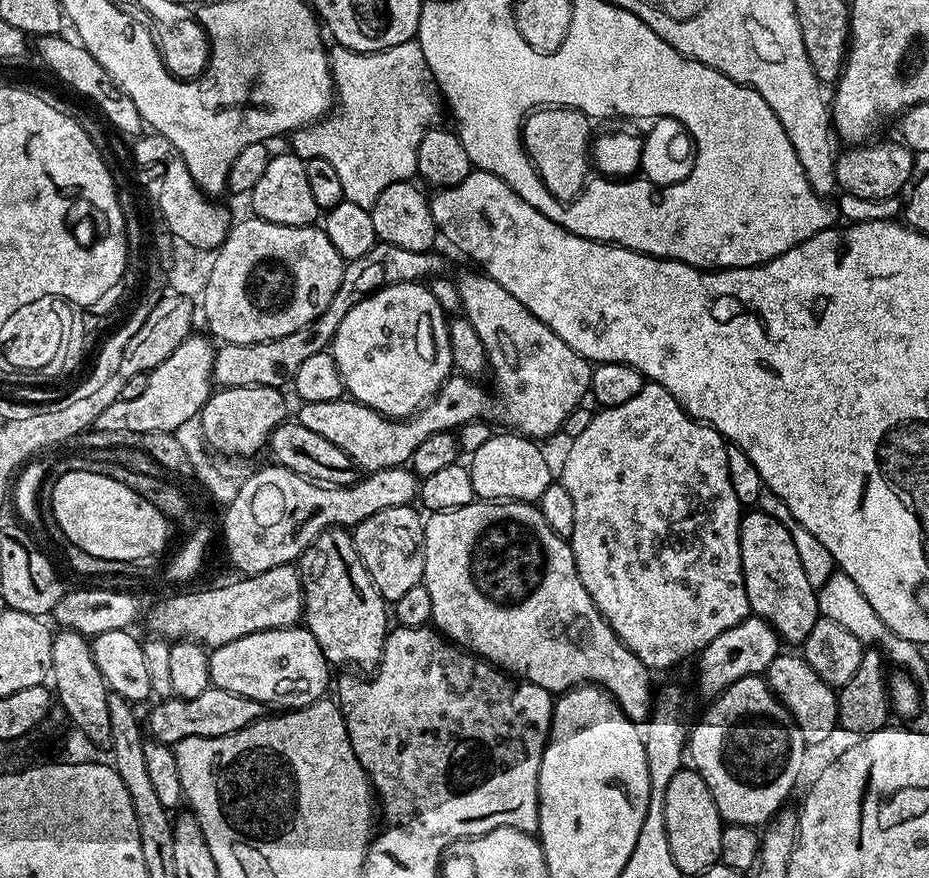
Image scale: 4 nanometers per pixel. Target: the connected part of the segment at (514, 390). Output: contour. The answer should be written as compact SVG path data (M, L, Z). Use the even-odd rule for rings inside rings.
M471 270L464 277L458 280L461 294L461 309L463 315L478 330L478 338L482 338L482 346L486 346L488 355L488 367L490 376L496 379L496 396L492 392L487 392L484 388L479 388L475 379L461 374L453 374L445 380L444 385L436 392L436 395L420 409L419 412L404 418L389 418L375 412L370 406L359 404L357 400L345 398L334 402L310 402L301 403L298 419L302 426L314 430L314 434L322 434L329 442L334 442L338 450L346 450L346 454L356 463L357 469L365 473L386 470L404 466L411 461L414 450L418 450L418 445L430 438L430 434L439 432L451 432L459 430L471 420L486 420L493 425L505 424L505 429L515 430L519 435L529 438L541 438L540 436L552 436L559 433L564 427L566 418L570 410L581 407L583 396L589 395L592 387L593 365L584 357L580 356L573 348L566 346L550 326L538 322L510 290L502 290L494 278L481 274L479 271Z

